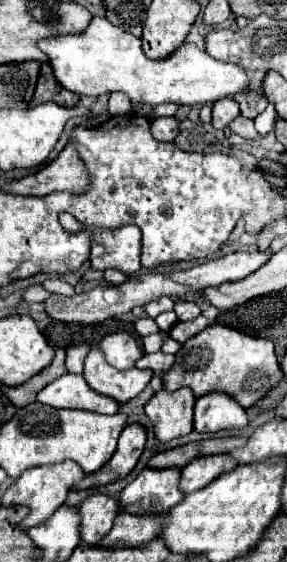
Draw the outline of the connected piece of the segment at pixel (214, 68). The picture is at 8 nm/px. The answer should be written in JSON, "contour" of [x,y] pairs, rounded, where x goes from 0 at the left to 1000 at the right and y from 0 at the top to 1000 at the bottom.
{"contour":[[[338,28],[317,36],[296,57],[157,68],[129,82],[171,100],[185,132],[213,146],[220,157],[261,167],[282,167],[282,171],[331,171],[331,174],[352,167],[429,164],[449,171],[463,192],[477,192],[484,185],[540,189],[540,185],[575,185],[575,181],[603,181],[617,189],[686,189],[686,185],[714,189],[714,185],[742,185],[749,178],[854,164],[868,157],[868,135],[847,121],[749,107],[714,89],[693,89],[679,78],[659,78],[659,75],[638,75],[596,100],[568,107],[526,107],[498,96],[491,71],[477,64],[394,46],[373,32],[338,32]]]}

